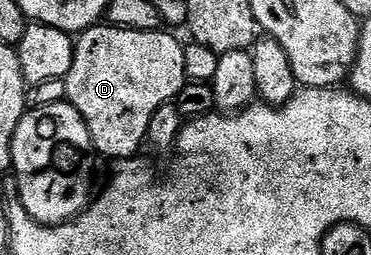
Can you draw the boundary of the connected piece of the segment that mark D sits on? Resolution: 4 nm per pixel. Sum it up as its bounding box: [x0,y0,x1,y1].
[64,27,186,162]

